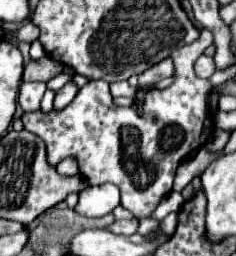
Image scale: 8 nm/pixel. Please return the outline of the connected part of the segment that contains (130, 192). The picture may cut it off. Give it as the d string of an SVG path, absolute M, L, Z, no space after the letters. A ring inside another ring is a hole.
M202 28L198 40L172 52L174 82L164 90L150 90L142 106L120 108L112 102L108 84L92 80L84 84L76 98L60 112L28 112L22 116L24 130L36 134L46 144L48 164L56 166L64 158L76 158L80 174L92 184L112 182L120 188L120 204L138 218L148 218L158 202L172 190L176 166L194 150L204 146L212 134L208 116L210 82L194 74L194 62L214 42L214 34Z

